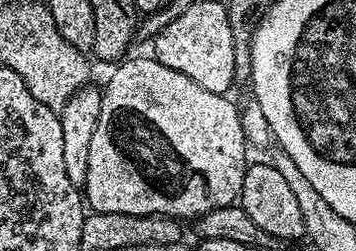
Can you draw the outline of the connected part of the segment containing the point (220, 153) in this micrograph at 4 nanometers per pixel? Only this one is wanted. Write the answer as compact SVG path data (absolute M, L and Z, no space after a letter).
M152 56L132 58L116 67L118 70L101 91L99 124L95 124L95 136L91 136L91 157L83 187L88 209L94 214L162 214L178 220L196 220L215 208L234 205L241 196L247 159L245 126L232 97L207 92L207 88L195 84L191 76L183 76L183 72L167 68L167 64L159 64Z

